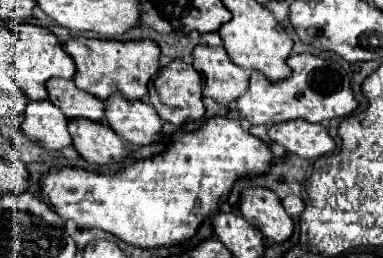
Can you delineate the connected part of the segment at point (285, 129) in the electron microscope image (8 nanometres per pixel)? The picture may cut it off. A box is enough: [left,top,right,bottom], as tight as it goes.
[269,119,335,159]

